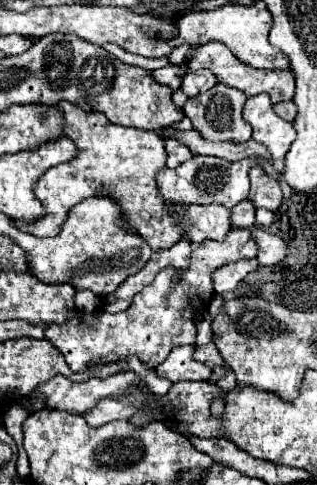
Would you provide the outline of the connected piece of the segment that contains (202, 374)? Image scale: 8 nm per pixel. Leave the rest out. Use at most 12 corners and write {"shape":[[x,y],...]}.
{"shape":[[191,345],[175,347],[155,367],[171,383],[207,381],[211,369],[193,357]]}

